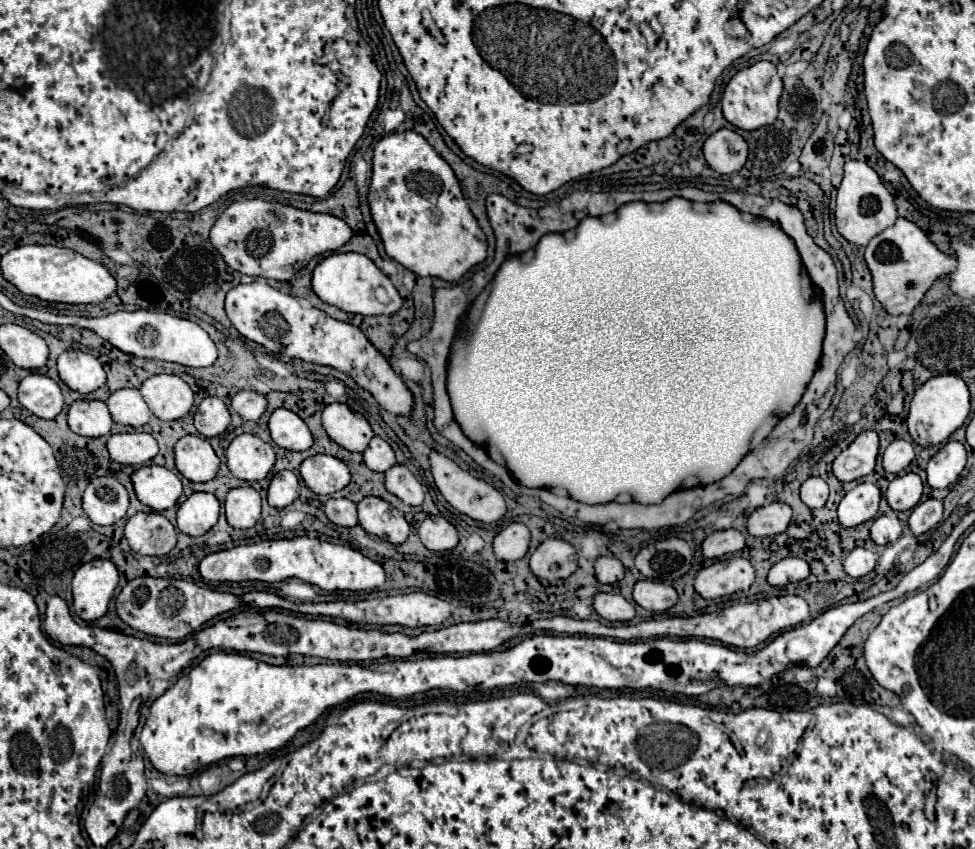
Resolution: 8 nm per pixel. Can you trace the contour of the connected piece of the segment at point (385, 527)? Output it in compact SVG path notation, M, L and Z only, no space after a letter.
M364 497L358 503L358 519L366 533L376 535L392 545L400 545L408 539L408 521L398 509L386 501L380 501L380 497Z

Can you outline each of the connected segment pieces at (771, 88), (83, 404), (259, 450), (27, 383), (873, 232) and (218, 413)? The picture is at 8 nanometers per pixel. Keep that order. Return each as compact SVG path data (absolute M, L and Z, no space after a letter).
M768 61L754 63L742 71L738 71L732 81L726 85L722 93L722 111L724 117L738 129L758 129L764 125L772 125L778 113L778 101L782 93L782 81L776 73L776 65Z
M74 401L68 411L68 425L74 433L84 437L102 437L112 429L112 419L106 403L102 401Z
M238 435L226 449L228 469L242 481L266 479L274 467L276 453L272 445L264 443L258 435Z
M30 373L20 381L18 399L30 413L40 419L54 419L64 407L64 397L58 383L38 373Z
M848 159L844 163L844 177L842 177L842 183L840 183L838 195L836 195L834 219L836 219L838 233L848 243L852 243L852 245L868 245L870 239L874 239L884 229L894 225L894 221L898 219L898 211L896 211L896 205L894 205L894 197L882 185L878 173L872 167L868 167L866 163L862 163L862 161Z
M206 397L194 413L194 425L198 433L208 439L222 435L230 425L228 407L220 397Z

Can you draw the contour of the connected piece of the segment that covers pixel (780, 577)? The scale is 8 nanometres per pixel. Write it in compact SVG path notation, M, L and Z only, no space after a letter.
M786 557L778 563L774 563L768 571L768 583L770 585L788 585L802 581L810 575L810 567L800 557Z

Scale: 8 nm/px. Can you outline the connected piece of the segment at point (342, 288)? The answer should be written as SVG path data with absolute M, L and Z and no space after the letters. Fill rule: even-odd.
M332 253L328 257L324 257L312 271L312 291L328 305L334 305L346 313L358 313L358 315L390 315L390 313L396 313L400 307L402 307L402 297L400 293L396 291L396 287L392 285L392 281L366 257L366 255L360 255L360 253ZM378 287L384 287L386 293L390 295L390 303L388 305L382 305L376 297L374 297L374 291Z

